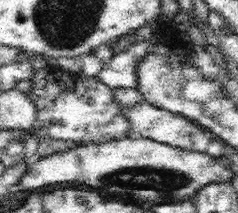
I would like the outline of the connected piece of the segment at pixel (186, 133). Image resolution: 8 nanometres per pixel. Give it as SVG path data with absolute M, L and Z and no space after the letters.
M144 99L133 106L123 106L122 111L135 137L199 152L205 152L212 140L211 133L203 131L199 125Z

